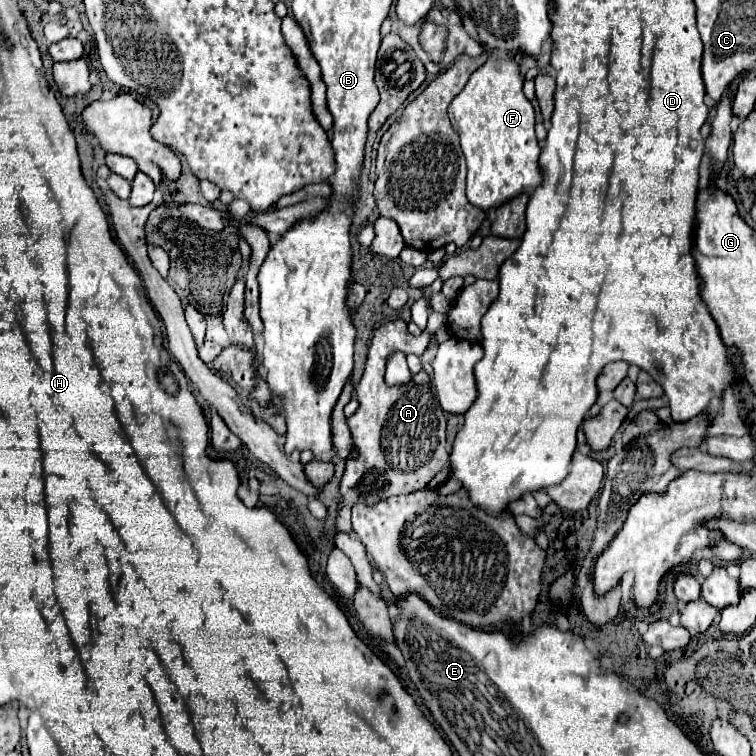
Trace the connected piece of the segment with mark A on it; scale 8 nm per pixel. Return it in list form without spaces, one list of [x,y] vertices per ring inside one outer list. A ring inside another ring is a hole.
[[[432,311],[428,316],[428,326],[421,336],[413,336],[407,330],[407,322],[397,318],[391,320],[383,326],[379,326],[371,338],[371,346],[369,346],[369,356],[367,356],[367,364],[365,364],[365,372],[361,382],[357,384],[357,400],[359,400],[359,408],[357,412],[349,418],[349,428],[353,434],[353,442],[355,448],[359,450],[357,458],[351,458],[345,464],[345,474],[341,480],[341,494],[343,494],[343,506],[339,510],[339,518],[337,518],[337,530],[341,532],[351,532],[351,506],[357,502],[369,504],[373,506],[377,500],[385,500],[389,496],[397,496],[397,494],[409,494],[415,490],[425,490],[425,488],[435,488],[439,484],[443,484],[449,476],[449,454],[451,450],[447,448],[447,440],[445,440],[445,414],[439,406],[439,400],[435,398],[435,386],[429,378],[429,374],[425,370],[421,370],[419,374],[413,374],[409,384],[401,384],[401,386],[387,386],[385,384],[385,364],[387,358],[393,352],[403,352],[405,356],[415,354],[421,356],[427,348],[430,332],[436,332],[439,328],[446,325],[446,315]]]

